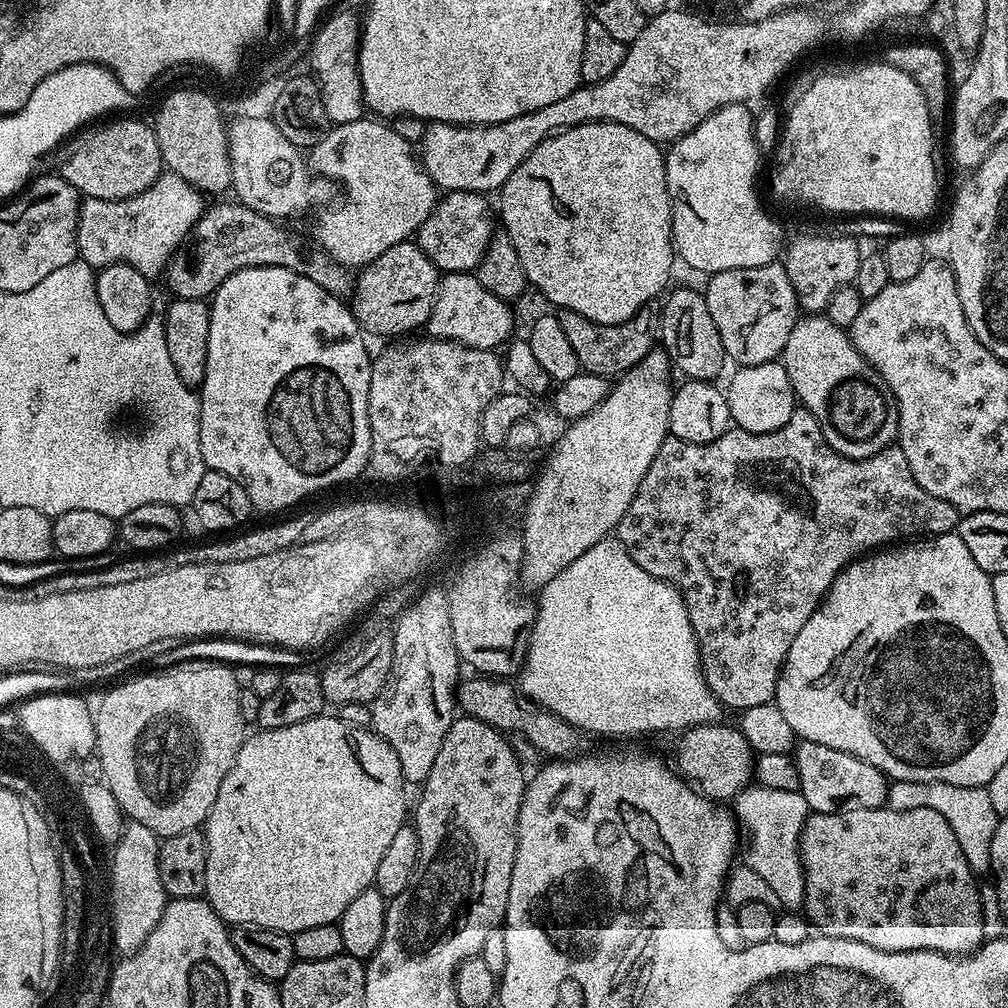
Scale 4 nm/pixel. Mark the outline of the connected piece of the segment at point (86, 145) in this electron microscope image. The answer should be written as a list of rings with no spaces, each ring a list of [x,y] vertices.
[[[116,119],[113,124],[90,133],[58,168],[59,175],[70,182],[81,197],[125,200],[134,194],[142,194],[142,190],[149,188],[162,174],[155,127],[140,120]]]

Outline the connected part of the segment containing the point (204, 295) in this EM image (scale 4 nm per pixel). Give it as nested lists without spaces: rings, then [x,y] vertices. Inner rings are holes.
[[[239,202],[205,207],[202,218],[192,227],[190,242],[168,262],[163,279],[168,280],[171,295],[178,300],[208,300],[230,274],[243,268],[278,266],[318,282],[322,290],[341,298],[354,292],[354,272],[319,246],[307,244],[288,226],[270,216],[263,216]]]

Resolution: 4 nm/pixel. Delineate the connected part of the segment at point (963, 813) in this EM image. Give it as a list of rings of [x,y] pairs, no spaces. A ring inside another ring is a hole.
[[[893,780],[888,785],[887,807],[894,810],[935,810],[942,814],[949,822],[958,846],[966,857],[967,865],[973,875],[982,876],[991,871],[992,859],[990,846],[992,845],[994,830],[999,824],[999,813],[991,805],[987,787],[952,786],[946,782],[906,782]]]

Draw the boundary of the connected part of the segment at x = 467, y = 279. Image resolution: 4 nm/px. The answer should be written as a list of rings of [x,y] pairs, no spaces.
[[[471,271],[462,273],[443,273],[434,298],[432,313],[426,325],[429,337],[437,340],[453,340],[471,348],[499,349],[513,339],[512,327],[516,320],[512,317],[513,305],[498,298],[478,282]]]

